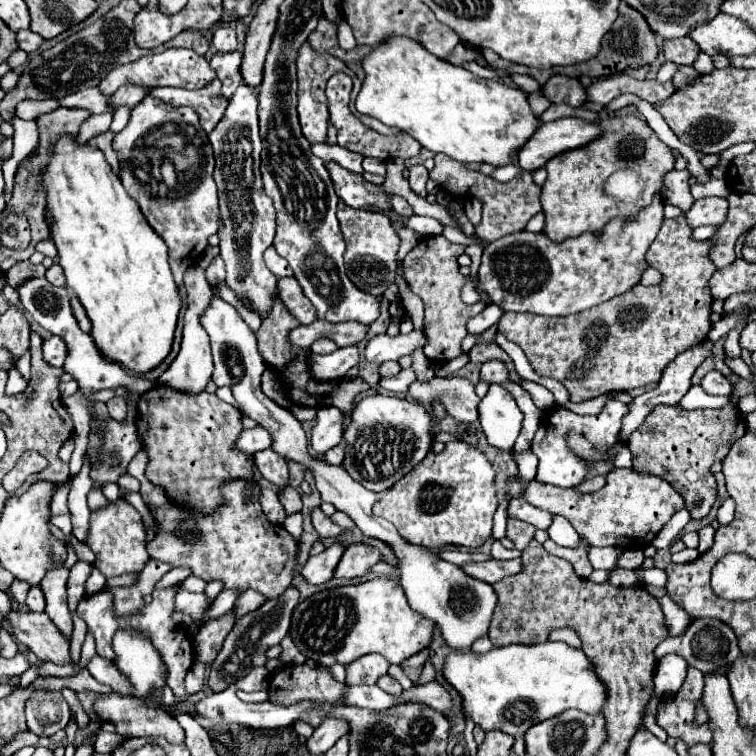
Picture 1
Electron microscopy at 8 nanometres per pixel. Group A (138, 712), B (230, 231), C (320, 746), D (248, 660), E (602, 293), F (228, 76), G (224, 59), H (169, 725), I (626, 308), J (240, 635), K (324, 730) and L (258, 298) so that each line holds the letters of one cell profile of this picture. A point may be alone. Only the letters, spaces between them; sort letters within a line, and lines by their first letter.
A H
B L
C K
D J
E
F G
I

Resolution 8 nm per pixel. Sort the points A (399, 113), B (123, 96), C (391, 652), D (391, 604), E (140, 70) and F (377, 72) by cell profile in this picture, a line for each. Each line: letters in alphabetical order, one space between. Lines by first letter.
A F
B
C D
E

